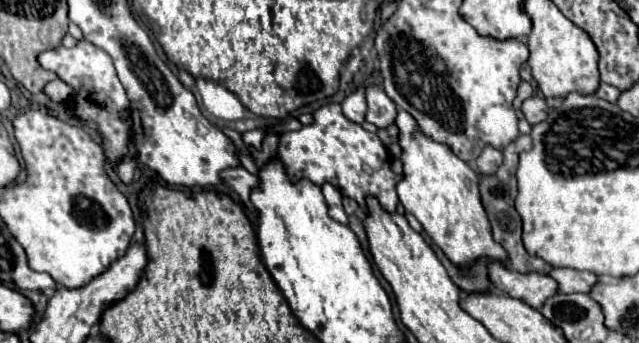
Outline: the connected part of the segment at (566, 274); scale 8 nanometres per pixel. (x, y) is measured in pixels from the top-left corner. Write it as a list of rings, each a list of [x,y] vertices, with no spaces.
[[[550,266],[548,274],[558,282],[558,292],[562,294],[570,294],[570,292],[588,294],[592,284],[596,282],[596,276],[592,272],[582,272],[582,270],[572,270],[572,268]]]

